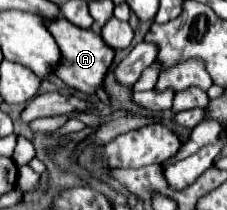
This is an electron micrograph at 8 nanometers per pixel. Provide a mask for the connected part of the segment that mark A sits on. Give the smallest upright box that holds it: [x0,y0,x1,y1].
[44,16,114,96]

